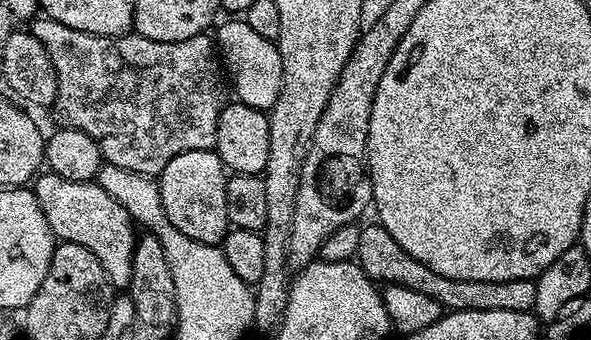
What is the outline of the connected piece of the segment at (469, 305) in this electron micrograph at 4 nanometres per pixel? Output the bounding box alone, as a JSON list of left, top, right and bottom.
[355,223,538,313]

